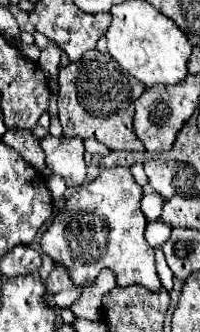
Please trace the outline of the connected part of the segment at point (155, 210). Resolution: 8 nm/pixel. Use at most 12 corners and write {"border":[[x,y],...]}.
{"border":[[145,193],[141,211],[149,221],[161,215],[163,197]]}

